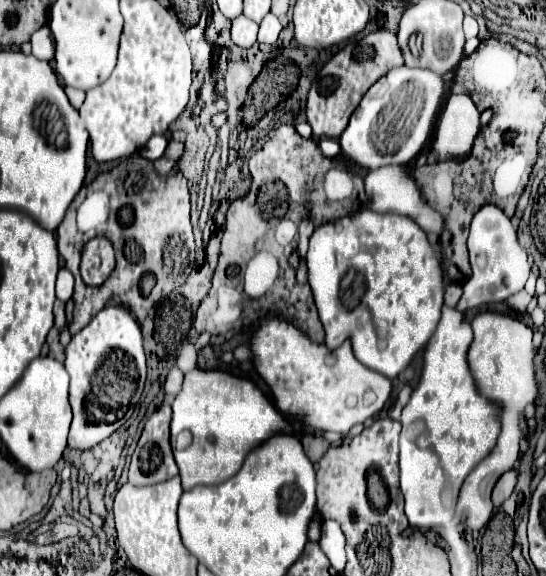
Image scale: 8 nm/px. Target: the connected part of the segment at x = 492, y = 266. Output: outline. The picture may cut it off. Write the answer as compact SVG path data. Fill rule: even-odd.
M484 204L472 218L470 222L470 234L468 234L468 252L470 252L470 266L472 266L472 276L470 280L464 284L464 294L460 296L458 304L454 308L458 308L458 312L466 312L468 308L474 306L482 306L482 304L492 304L492 302L502 302L506 298L510 298L512 294L520 292L530 276L530 264L528 264L528 256L524 252L524 248L518 244L516 238L516 228L512 226L510 218L494 204Z

